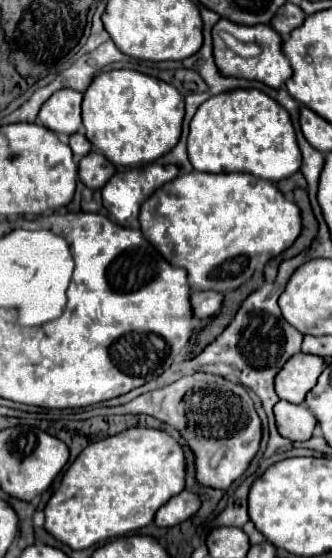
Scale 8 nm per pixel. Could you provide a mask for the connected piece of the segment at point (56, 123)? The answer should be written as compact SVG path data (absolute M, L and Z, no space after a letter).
M61 88L57 90L39 110L39 122L53 130L55 134L75 134L81 130L81 98L83 94L77 92L77 90L71 90L71 88Z

